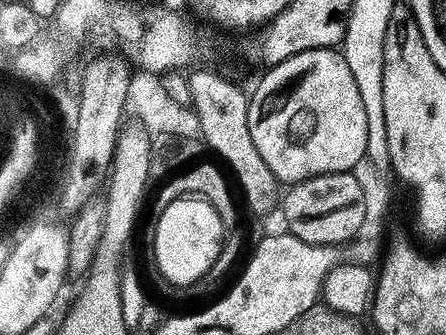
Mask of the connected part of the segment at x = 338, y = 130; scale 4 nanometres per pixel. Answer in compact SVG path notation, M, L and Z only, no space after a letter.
M320 47L319 49L304 50L297 53L294 57L287 61L280 62L279 65L268 68L265 74L257 83L254 91L250 92L248 103L248 128L250 130L251 139L255 144L255 149L259 151L259 155L266 161L267 167L272 173L285 185L299 183L312 176L322 175L327 172L345 172L354 170L356 164L366 158L367 147L367 113L363 110L362 97L359 95L359 87L355 82L355 77L348 68L344 54L330 47Z

